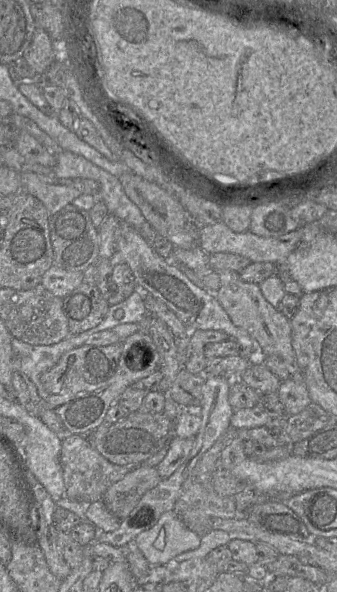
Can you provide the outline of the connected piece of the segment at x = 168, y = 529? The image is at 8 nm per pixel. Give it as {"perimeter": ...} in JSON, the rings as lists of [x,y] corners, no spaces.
{"perimeter":[[[174,511],[163,513],[149,530],[135,537],[137,548],[151,565],[172,565],[177,555],[199,547],[201,537],[185,526]]]}

